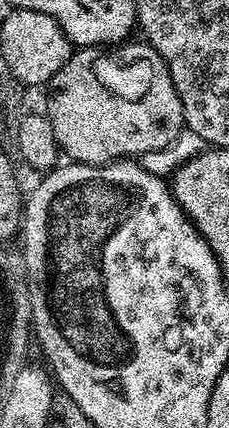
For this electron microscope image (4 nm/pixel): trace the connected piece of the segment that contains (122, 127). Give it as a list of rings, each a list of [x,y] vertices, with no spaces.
[[[131,39],[126,43],[110,47],[76,48],[72,52],[70,59],[65,63],[65,67],[61,67],[61,71],[57,71],[57,75],[53,75],[53,79],[49,82],[50,88],[55,88],[55,90],[52,91],[51,98],[47,101],[45,115],[49,119],[49,123],[53,123],[53,135],[57,135],[57,143],[62,156],[68,162],[76,165],[107,165],[111,161],[120,159],[135,159],[149,151],[161,151],[165,147],[169,147],[169,143],[173,143],[177,139],[177,135],[183,132],[185,126],[183,123],[181,99],[177,95],[177,87],[173,83],[171,72],[165,63],[165,59],[152,45],[146,44],[142,40],[139,40],[140,42],[135,40]]]

